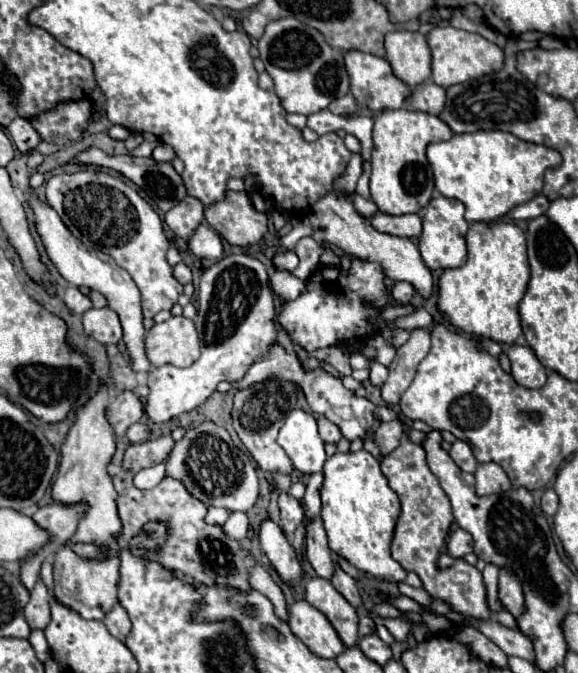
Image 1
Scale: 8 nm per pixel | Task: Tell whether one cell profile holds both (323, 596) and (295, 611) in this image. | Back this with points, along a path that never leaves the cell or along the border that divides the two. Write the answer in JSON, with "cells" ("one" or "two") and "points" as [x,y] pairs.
{"cells":"two","points":[[305,600],[314,608],[320,610],[330,620],[338,636],[340,636],[340,640],[347,647]]}

